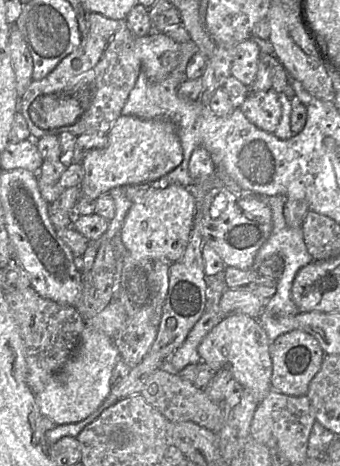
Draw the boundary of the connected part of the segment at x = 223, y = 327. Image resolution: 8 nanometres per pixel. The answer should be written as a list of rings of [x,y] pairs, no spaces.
[[[232,314],[226,316],[205,336],[197,351],[202,362],[212,370],[229,371],[232,378],[261,403],[271,390],[272,361],[269,345],[270,340],[258,319],[244,314]]]

